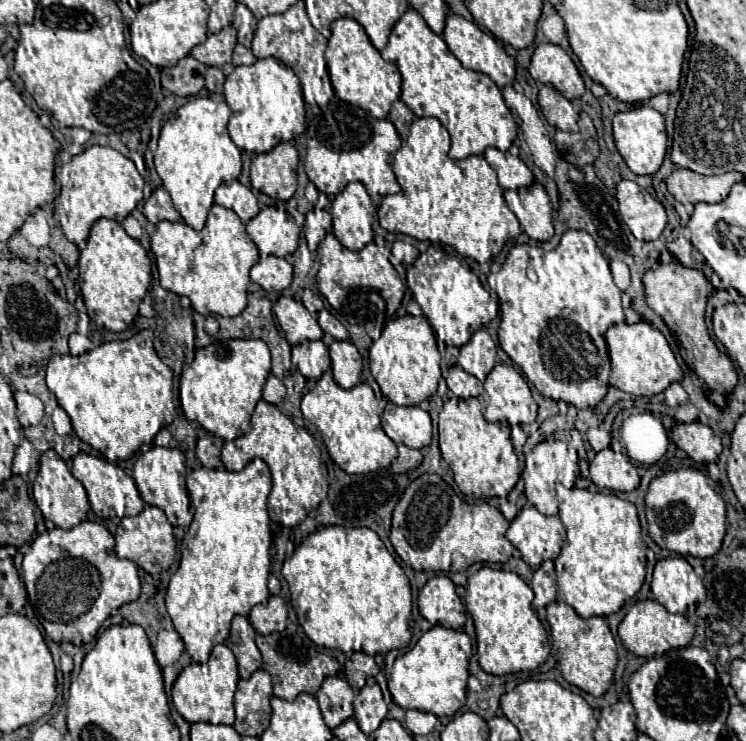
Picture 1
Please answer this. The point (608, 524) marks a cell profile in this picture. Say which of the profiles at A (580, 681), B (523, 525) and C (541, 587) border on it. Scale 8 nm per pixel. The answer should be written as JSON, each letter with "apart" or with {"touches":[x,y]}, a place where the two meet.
{"A":{"touches":[577,613]},"B":{"touches":[564,536]},"C":{"touches":[555,579]}}

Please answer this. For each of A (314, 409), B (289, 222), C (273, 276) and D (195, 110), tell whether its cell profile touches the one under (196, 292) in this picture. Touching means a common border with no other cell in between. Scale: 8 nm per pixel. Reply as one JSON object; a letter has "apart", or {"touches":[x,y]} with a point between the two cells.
{"A":"apart","B":{"touches":[252,241]},"C":{"touches":[251,267]},"D":{"touches":[204,222]}}

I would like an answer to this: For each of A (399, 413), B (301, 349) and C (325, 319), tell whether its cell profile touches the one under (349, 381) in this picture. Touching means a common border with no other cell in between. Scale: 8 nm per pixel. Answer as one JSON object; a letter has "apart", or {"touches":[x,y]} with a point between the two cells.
{"A":"apart","B":{"touches":[329,358]},"C":{"touches":[342,340]}}

